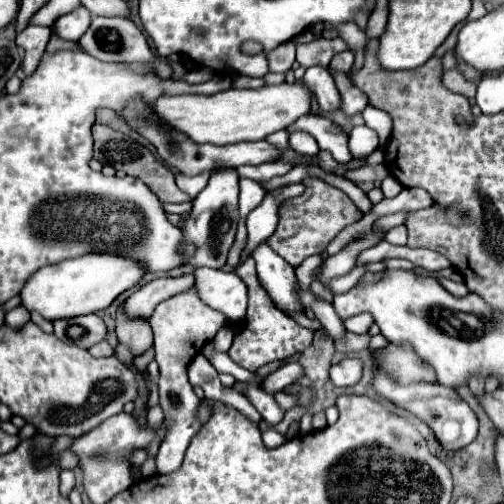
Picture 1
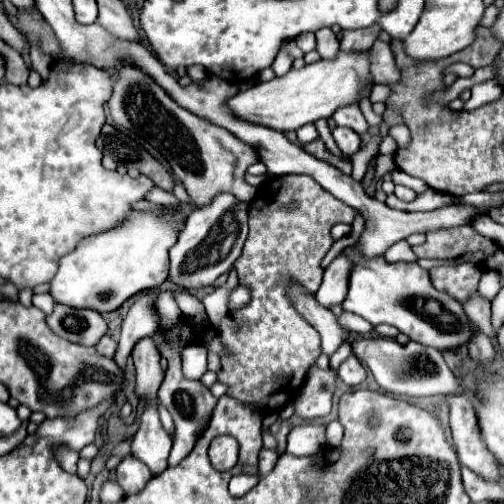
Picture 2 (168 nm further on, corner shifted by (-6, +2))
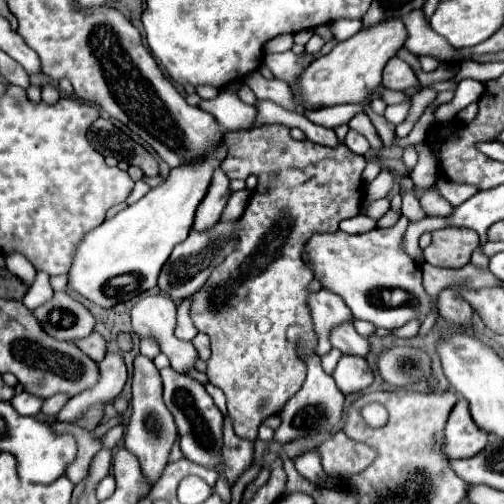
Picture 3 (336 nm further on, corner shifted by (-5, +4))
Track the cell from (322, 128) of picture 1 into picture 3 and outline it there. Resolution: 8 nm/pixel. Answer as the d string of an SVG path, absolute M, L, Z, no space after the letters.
M349 131L349 133L347 133L345 145L347 145L353 153L359 153L359 155L365 155L365 153L369 151L369 141L367 141L363 135L355 133L355 131Z

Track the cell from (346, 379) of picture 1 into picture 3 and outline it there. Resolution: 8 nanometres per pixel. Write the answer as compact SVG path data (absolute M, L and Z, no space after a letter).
M343 355L333 371L333 379L335 379L337 387L345 395L349 395L349 393L357 393L357 391L367 389L375 377L373 377L369 363L363 357Z

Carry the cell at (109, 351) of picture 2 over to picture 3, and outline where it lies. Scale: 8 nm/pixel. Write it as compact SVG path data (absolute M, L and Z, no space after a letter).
M91 333L91 335L85 337L85 339L77 339L75 345L77 345L85 355L89 355L95 363L99 363L99 361L105 357L105 339L103 339L99 333Z

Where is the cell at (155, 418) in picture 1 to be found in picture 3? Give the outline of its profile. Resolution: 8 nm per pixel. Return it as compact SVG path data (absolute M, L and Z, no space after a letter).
M137 355L135 359L135 371L133 371L133 413L129 419L129 425L125 429L125 447L131 449L139 457L141 471L147 479L149 485L155 485L157 479L161 477L165 465L169 463L169 453L171 447L177 439L177 427L173 421L171 411L163 403L163 385L161 385L161 375L155 363L143 355Z

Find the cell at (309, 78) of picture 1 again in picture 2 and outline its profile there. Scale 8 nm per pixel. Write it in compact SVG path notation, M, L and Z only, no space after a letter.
M350 103L346 107L338 107L332 117L334 117L336 125L340 125L340 127L350 127L356 133L366 133L368 131L368 123L362 117L362 113L360 113L356 103Z

